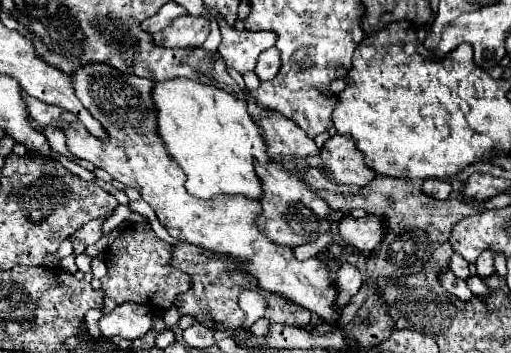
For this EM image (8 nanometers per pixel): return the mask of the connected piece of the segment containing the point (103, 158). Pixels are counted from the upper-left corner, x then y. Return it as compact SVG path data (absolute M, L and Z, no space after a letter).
M105 64L83 66L71 74L71 78L75 94L83 106L105 126L109 134L109 140L101 142L91 136L83 124L63 126L61 130L67 136L67 150L73 156L91 160L97 168L109 172L113 180L139 190L141 198L155 210L157 218L173 238L205 250L203 254L209 260L231 260L239 270L251 274L257 280L259 290L273 292L293 304L299 304L301 308L317 314L323 322L339 320L339 312L335 308L339 288L335 284L335 274L329 268L331 258L327 254L297 260L293 248L273 244L255 226L255 218L262 210L257 200L242 195L220 195L211 200L189 196L183 186L183 170L165 152L161 140L155 134L157 116L151 100L151 80L121 74Z

